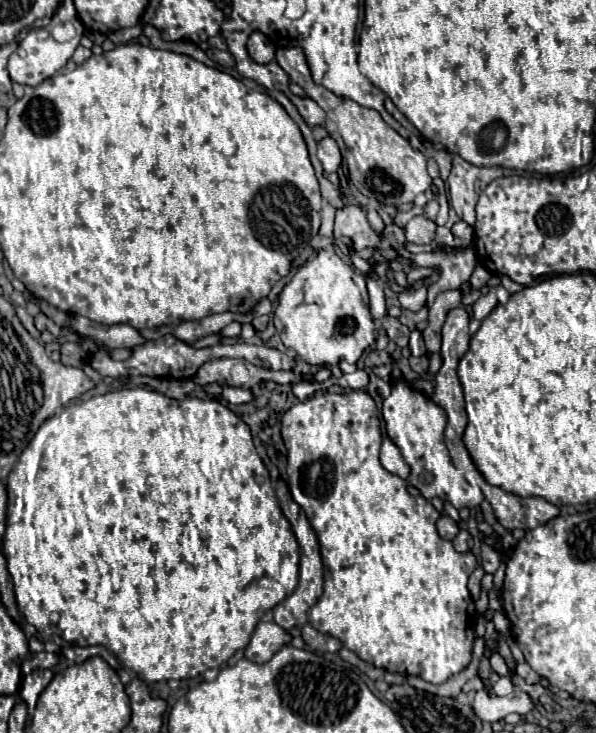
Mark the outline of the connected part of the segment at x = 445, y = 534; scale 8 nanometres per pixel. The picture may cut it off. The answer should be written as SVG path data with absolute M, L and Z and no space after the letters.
M441 515L436 526L439 535L444 539L452 541L458 534L458 524L447 515Z

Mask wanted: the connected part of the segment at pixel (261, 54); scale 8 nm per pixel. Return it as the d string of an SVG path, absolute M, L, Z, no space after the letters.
M252 32L248 38L248 54L252 56L254 62L266 64L274 60L274 44L260 32Z

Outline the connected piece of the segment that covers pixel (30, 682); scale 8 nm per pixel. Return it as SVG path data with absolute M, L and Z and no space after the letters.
M36 670L36 672L30 672L28 676L24 676L22 690L20 690L20 698L28 702L30 710L34 708L36 698L40 696L40 692L50 684L52 676L54 676L52 670Z

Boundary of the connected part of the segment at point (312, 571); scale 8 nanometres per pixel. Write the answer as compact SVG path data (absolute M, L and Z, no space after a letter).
M283 480L276 481L275 492L281 510L290 524L292 524L292 530L294 530L294 534L298 538L298 544L300 544L300 582L298 582L296 590L286 600L282 600L278 606L274 606L274 610L272 610L274 622L284 629L290 629L295 624L308 622L308 610L312 608L312 604L316 604L316 600L322 594L322 586L324 586L322 572L324 572L324 568L322 568L320 546L318 546L318 540L316 540L316 534L312 532L312 526L308 524L308 518L304 516L302 508L292 499L292 494L290 494L290 490L288 490Z

